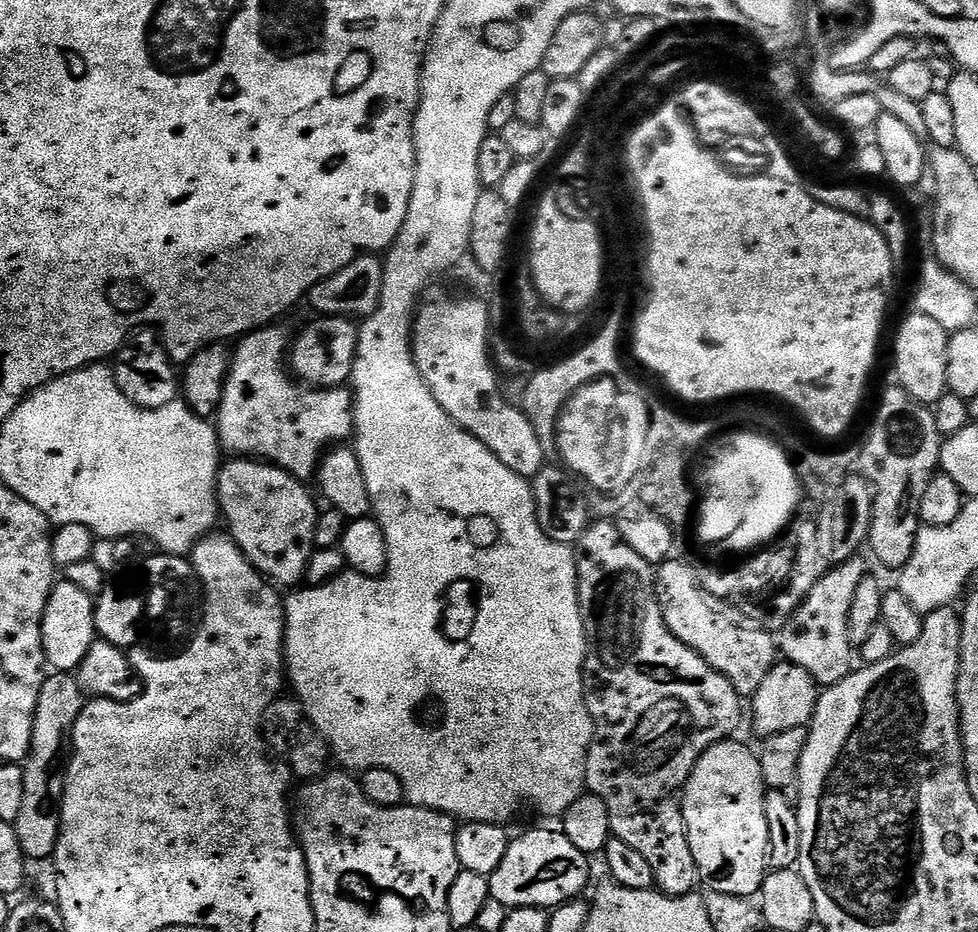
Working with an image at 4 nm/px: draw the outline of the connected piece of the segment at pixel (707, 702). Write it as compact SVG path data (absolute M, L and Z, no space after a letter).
M611 519L589 523L584 533L575 545L576 553L576 585L580 595L580 613L584 619L584 637L588 643L588 649L584 655L584 697L586 706L592 715L592 745L586 758L586 778L584 779L587 791L591 795L602 798L606 802L606 810L610 810L610 826L615 839L634 846L638 854L643 854L650 870L654 870L656 888L665 896L685 896L696 892L701 883L698 874L698 866L694 862L694 854L690 854L690 842L688 831L684 825L684 787L694 770L694 766L702 758L702 754L710 746L719 744L733 735L732 731L740 724L740 704L742 697L734 690L734 686L725 676L718 674L707 664L701 656L690 646L678 642L674 634L666 626L662 618L662 610L658 606L656 597L656 574L653 565L642 558L632 547L626 544L626 538L618 534L615 523Z

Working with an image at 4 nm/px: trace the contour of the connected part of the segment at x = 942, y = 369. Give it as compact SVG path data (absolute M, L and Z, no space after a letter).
M913 311L900 324L896 332L896 376L899 387L903 388L912 399L925 406L936 406L948 386L948 342L950 333L934 318L926 318L926 314Z

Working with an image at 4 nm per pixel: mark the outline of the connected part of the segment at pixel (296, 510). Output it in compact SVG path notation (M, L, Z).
M232 458L221 467L216 477L216 499L222 520L228 523L227 535L240 547L242 554L261 576L275 585L285 584L288 590L305 583L308 563L316 540L316 504L308 493L309 485L282 470L277 464L269 464L259 458Z

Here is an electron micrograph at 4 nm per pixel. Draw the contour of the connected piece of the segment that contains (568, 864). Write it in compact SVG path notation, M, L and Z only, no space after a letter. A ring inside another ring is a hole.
M536 828L533 832L524 832L520 837L513 839L508 845L505 857L501 864L488 877L488 885L492 891L492 900L495 903L505 904L505 909L513 908L542 908L551 910L567 900L583 897L584 887L592 876L592 868L588 865L589 853L578 850L570 838L564 836L563 831L551 832L548 828Z

